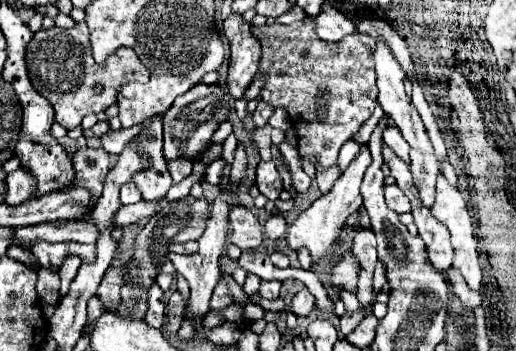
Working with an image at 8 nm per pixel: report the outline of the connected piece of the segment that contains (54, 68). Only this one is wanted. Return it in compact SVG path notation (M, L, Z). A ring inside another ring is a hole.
M85 21L75 23L71 29L53 27L49 31L37 31L27 45L27 71L33 87L47 97L55 109L55 121L65 129L75 129L87 113L101 113L117 101L117 93L129 81L147 83L149 71L129 47L121 47L111 53L101 65L93 61L89 47L89 29ZM95 87L101 87L97 93Z

